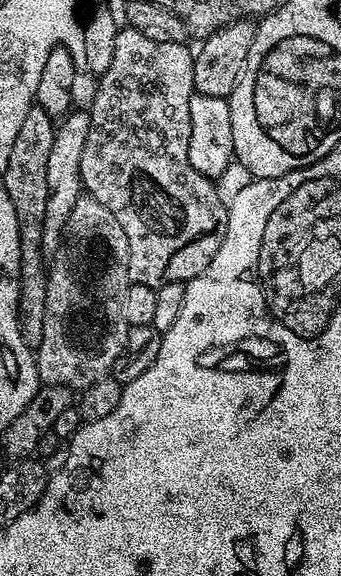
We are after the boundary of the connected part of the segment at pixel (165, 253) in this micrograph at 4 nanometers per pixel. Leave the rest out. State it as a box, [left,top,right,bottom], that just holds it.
[81,26,228,288]

